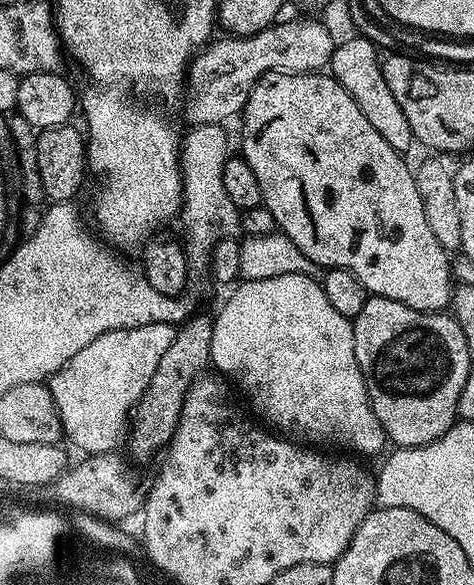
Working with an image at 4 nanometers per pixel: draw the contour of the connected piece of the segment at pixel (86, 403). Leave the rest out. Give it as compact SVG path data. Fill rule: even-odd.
M149 324L124 330L108 330L100 334L100 338L88 342L88 346L84 346L84 350L76 354L76 358L72 358L57 374L51 376L48 387L60 414L65 439L70 439L76 447L83 448L83 453L86 454L115 451L119 447L117 444L122 439L122 443L127 439L128 421L138 407L138 401L142 399L152 374L156 374L160 358L164 358L164 352L168 350L168 346L172 346L175 331L175 325L172 324Z

